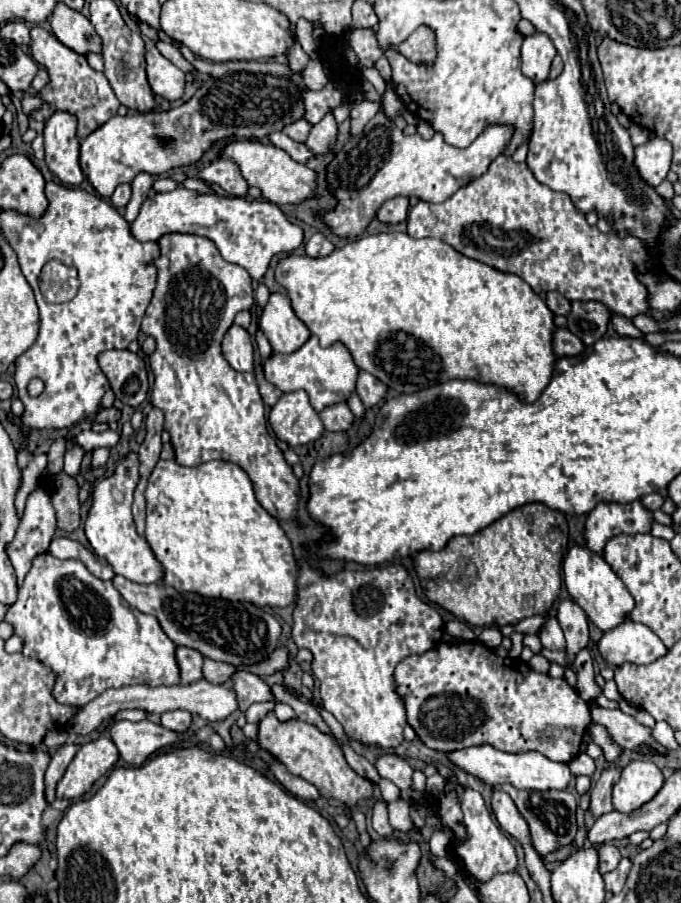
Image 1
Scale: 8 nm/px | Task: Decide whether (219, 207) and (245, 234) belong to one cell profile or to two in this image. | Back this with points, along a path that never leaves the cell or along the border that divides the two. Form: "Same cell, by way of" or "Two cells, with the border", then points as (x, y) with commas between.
Same cell, by way of (246, 227)

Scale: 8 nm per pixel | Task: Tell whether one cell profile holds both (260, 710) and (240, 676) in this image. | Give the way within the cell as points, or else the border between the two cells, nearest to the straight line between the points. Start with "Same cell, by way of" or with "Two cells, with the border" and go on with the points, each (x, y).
Two cells, with the border (246, 722), (247, 709), (249, 709), (249, 707), (253, 703), (274, 701)

